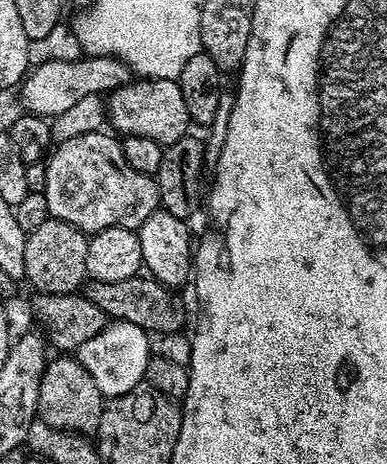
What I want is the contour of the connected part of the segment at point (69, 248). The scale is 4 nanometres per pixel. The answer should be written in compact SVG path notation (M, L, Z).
M48 216L46 221L30 230L25 238L25 250L23 251L23 263L25 264L26 282L37 288L38 294L43 293L76 293L87 281L87 243L89 237L81 229L77 229L71 223L61 221L58 217Z

